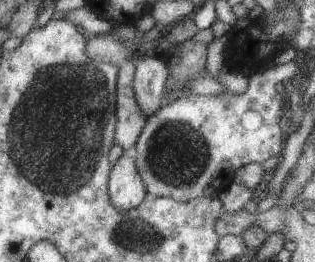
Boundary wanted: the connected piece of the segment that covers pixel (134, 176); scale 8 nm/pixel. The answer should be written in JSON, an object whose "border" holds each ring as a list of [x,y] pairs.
{"border":[[[122,156],[111,167],[108,194],[113,207],[123,209],[123,211],[131,211],[143,203],[148,193],[134,159]]]}

